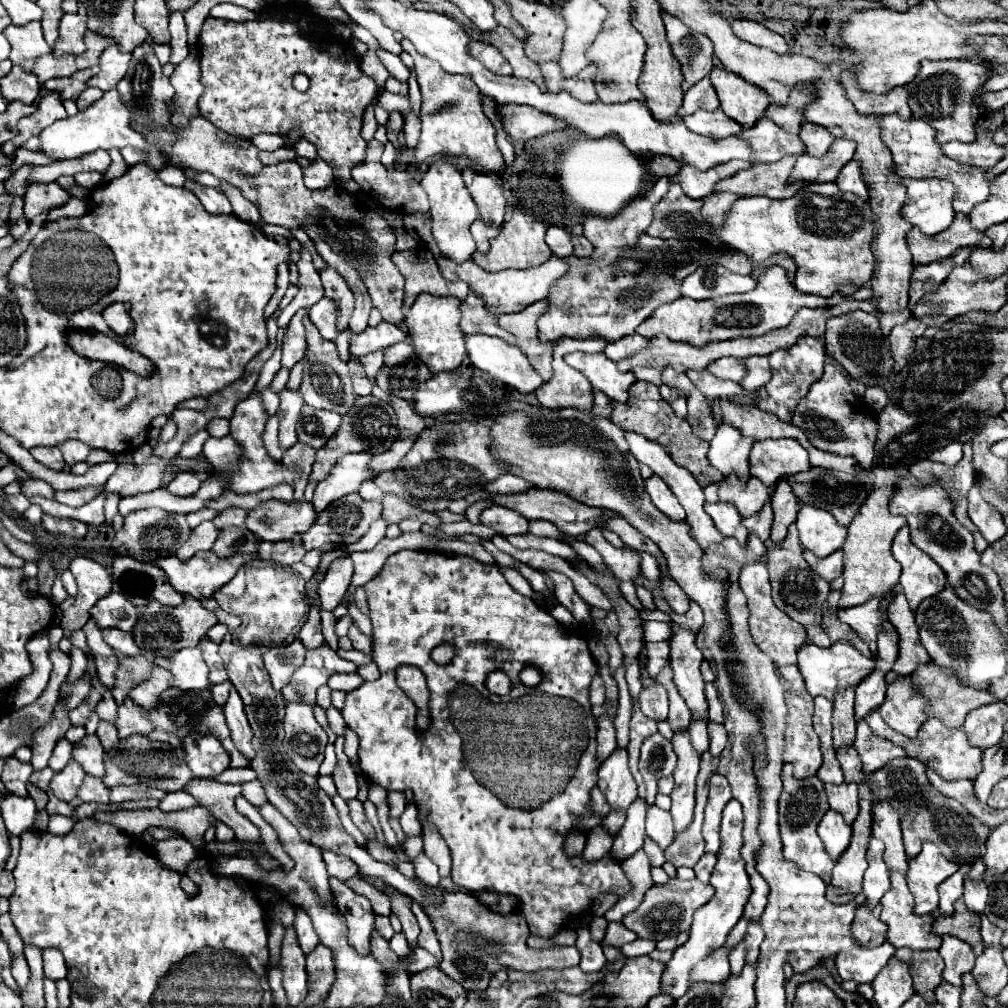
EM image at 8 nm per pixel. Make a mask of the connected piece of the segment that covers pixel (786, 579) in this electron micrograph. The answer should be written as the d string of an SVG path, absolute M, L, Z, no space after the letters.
M796 524L790 526L786 540L780 546L770 546L768 548L768 572L770 572L770 584L772 584L772 598L774 604L786 612L792 620L800 622L806 632L808 632L808 640L816 646L832 646L830 638L824 634L822 626L820 626L820 618L822 618L822 602L826 600L828 592L830 592L830 584L826 580L820 580L820 576L816 576L816 572L812 572L812 568L806 564L806 560L802 558L802 546L798 540L798 530Z

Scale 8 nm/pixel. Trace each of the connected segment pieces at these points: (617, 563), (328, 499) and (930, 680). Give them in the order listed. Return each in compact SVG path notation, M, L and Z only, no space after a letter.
M592 528L588 534L586 534L586 542L592 544L604 564L612 570L612 574L616 578L622 578L622 580L628 580L628 582L634 582L636 576L640 576L640 556L630 550L630 548L614 548L598 528Z
M368 452L340 456L336 466L328 474L328 478L324 478L314 492L314 498L312 498L314 510L322 512L334 500L338 500L346 494L358 492L358 488L364 480L374 478L368 472L368 462L370 460L372 460L372 454L368 454Z
M928 662L928 664L922 664L914 674L912 674L912 682L916 684L916 688L920 688L920 694L924 698L930 700L930 710L928 710L928 716L934 716L934 718L940 718L944 722L944 726L948 728L960 728L964 724L964 718L968 712L984 706L984 704L992 704L996 698L988 692L980 692L980 690L974 690L974 688L968 688L964 684L958 682L956 674L952 674L950 670L946 668L940 668L938 664L934 662Z

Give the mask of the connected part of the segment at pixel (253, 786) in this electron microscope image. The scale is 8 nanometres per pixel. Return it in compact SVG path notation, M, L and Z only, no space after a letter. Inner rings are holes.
M252 780L252 782L242 786L242 796L246 800L250 800L250 804L254 804L254 806L262 806L262 802L264 802L264 788L262 788L262 784L258 780Z

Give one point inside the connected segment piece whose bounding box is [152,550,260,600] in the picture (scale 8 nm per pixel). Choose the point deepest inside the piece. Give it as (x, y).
(202, 574)

